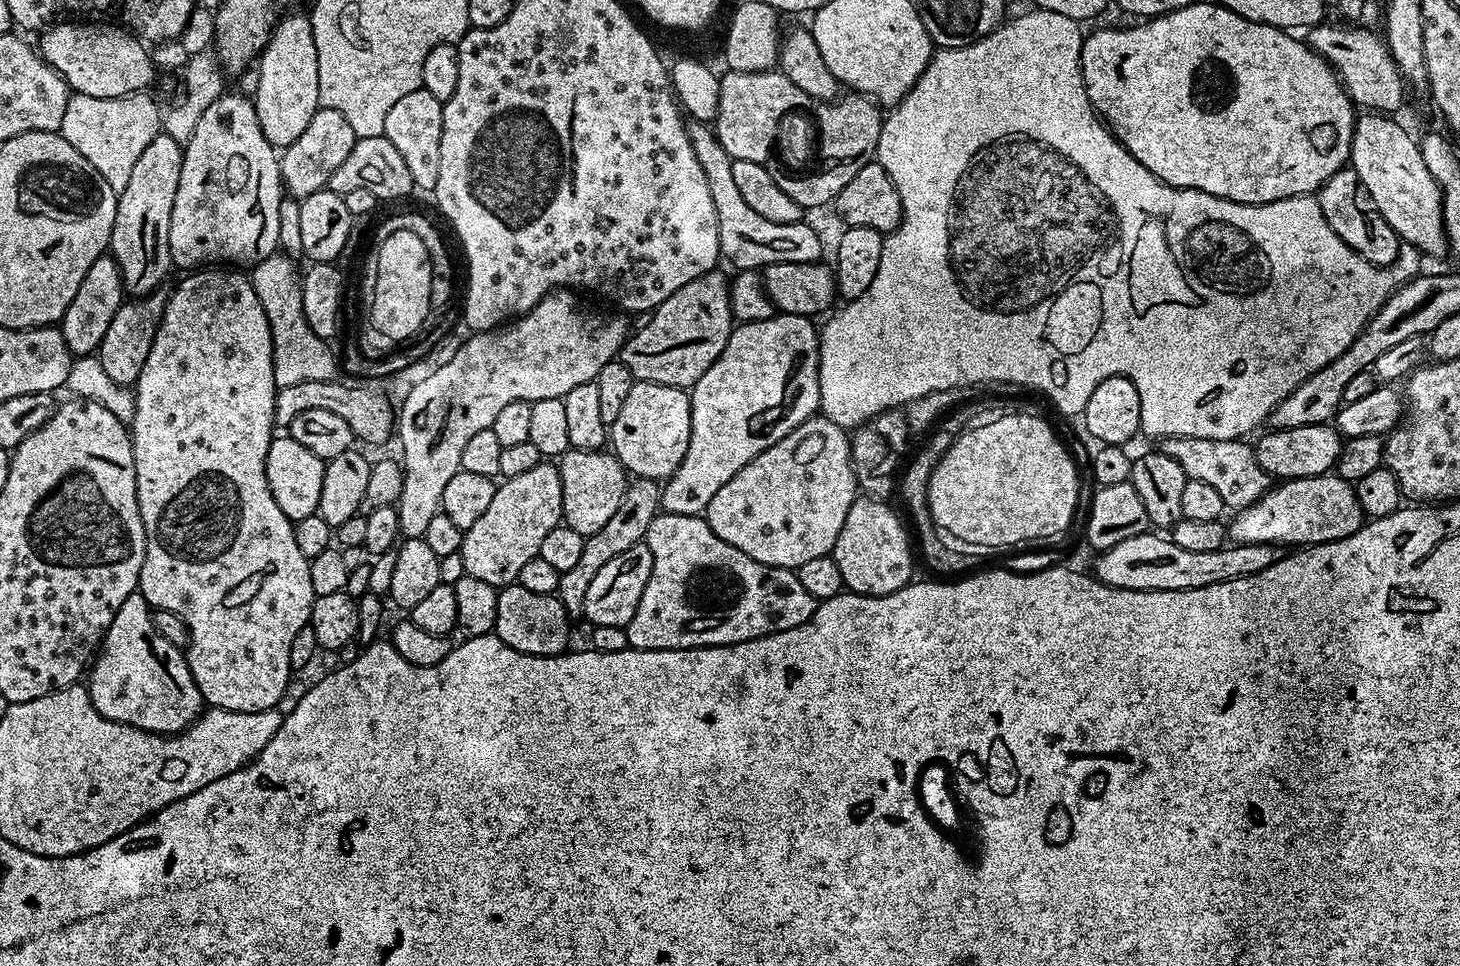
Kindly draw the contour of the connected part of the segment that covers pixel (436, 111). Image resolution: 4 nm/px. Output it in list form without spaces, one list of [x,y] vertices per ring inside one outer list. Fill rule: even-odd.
[[[421,86],[410,94],[405,94],[386,114],[384,136],[394,142],[394,150],[402,154],[410,169],[410,178],[417,189],[428,194],[435,193],[438,186],[438,170],[442,159],[442,110],[444,105],[434,94]]]

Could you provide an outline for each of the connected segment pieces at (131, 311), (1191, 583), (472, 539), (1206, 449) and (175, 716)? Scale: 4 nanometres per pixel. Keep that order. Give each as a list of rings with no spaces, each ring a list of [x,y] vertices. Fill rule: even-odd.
[[[157,290],[149,296],[137,296],[125,299],[106,329],[106,338],[102,338],[98,355],[102,362],[102,370],[116,384],[135,385],[142,374],[142,366],[146,366],[146,354],[150,354],[150,346],[154,346],[154,334],[162,322],[162,314],[166,310],[167,295]]]
[[[1149,530],[1134,538],[1126,538],[1126,542],[1118,542],[1118,546],[1103,549],[1097,555],[1100,557],[1096,560],[1094,576],[1103,584],[1126,590],[1190,590],[1202,586],[1214,586],[1218,582],[1230,582],[1234,578],[1246,578],[1250,574],[1270,570],[1270,566],[1277,564],[1285,554],[1285,549],[1279,544],[1233,543],[1231,546],[1225,546],[1218,550],[1182,550],[1182,546],[1178,546],[1167,535],[1157,534],[1155,531]]]
[[[541,462],[534,470],[518,474],[518,478],[504,480],[482,518],[464,529],[464,541],[459,550],[464,575],[482,578],[482,582],[490,582],[498,590],[513,583],[522,566],[540,555],[542,541],[550,530],[562,523],[563,514],[562,478],[555,463]]]
[[[1165,436],[1159,441],[1158,451],[1174,458],[1178,466],[1188,475],[1189,480],[1207,482],[1218,490],[1225,509],[1239,510],[1248,508],[1258,498],[1262,498],[1270,487],[1270,477],[1262,466],[1258,466],[1256,449],[1243,439],[1215,440],[1214,438],[1182,438],[1181,436]]]
[[[139,591],[132,592],[130,598],[126,598],[126,602],[118,606],[118,614],[114,614],[114,622],[110,622],[91,661],[90,671],[86,676],[86,687],[98,714],[114,722],[134,726],[138,730],[155,732],[158,736],[170,736],[189,728],[199,718],[205,702],[190,674],[187,655],[170,642],[166,642],[166,638],[153,622],[152,614],[153,609],[149,608]]]

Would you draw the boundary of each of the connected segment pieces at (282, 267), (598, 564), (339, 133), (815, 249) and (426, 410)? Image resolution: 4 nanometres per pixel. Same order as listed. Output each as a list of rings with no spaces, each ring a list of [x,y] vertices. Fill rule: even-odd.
[[[273,254],[267,256],[265,260],[255,265],[251,269],[250,279],[258,298],[262,302],[262,310],[266,310],[266,318],[270,322],[270,334],[272,335],[272,345],[274,346],[274,378],[277,388],[294,386],[294,382],[318,382],[319,380],[331,380],[338,372],[338,356],[332,353],[332,344],[324,340],[310,326],[304,317],[304,307],[302,306],[302,290],[300,289],[301,277],[296,276],[296,268],[293,257],[287,254]]]
[[[633,479],[625,487],[622,502],[618,502],[618,510],[614,510],[610,522],[606,522],[602,530],[598,530],[593,536],[585,539],[582,546],[582,558],[578,558],[578,563],[569,572],[560,573],[558,595],[560,601],[566,606],[569,617],[583,617],[586,590],[590,590],[590,582],[594,582],[594,574],[598,574],[598,570],[602,570],[606,562],[618,558],[618,554],[630,550],[630,546],[645,543],[650,530],[650,522],[654,522],[654,518],[661,511],[660,489],[661,485],[657,481]]]
[[[317,108],[314,118],[310,118],[310,126],[306,126],[302,135],[289,148],[283,149],[279,157],[283,191],[292,198],[303,198],[321,191],[327,185],[330,174],[342,166],[346,154],[354,150],[357,139],[350,122],[346,122],[338,110]]]
[[[692,122],[688,124],[688,137],[694,146],[694,154],[698,154],[698,162],[710,182],[710,194],[714,197],[714,210],[718,214],[718,238],[720,254],[725,261],[733,264],[733,269],[743,270],[755,268],[762,270],[768,264],[778,262],[798,262],[799,264],[815,264],[821,259],[820,233],[808,222],[798,224],[779,224],[770,222],[770,218],[762,218],[747,202],[734,182],[732,171],[733,158],[726,154],[722,142],[718,142],[715,131],[707,123]]]
[[[572,290],[549,292],[523,316],[491,332],[471,335],[450,362],[433,367],[429,376],[422,377],[417,384],[409,387],[403,397],[404,405],[398,408],[398,440],[400,436],[400,448],[404,451],[404,482],[396,508],[401,537],[423,537],[430,518],[440,511],[440,499],[442,490],[446,490],[446,482],[450,482],[450,478],[460,471],[462,449],[466,442],[470,442],[478,430],[492,427],[494,418],[498,418],[505,406],[510,406],[510,402],[515,400],[535,402],[546,398],[563,398],[574,390],[574,386],[593,383],[602,366],[619,357],[620,349],[630,335],[630,328],[623,320],[625,317],[604,317],[596,312],[583,312],[576,305],[576,296],[577,293]]]

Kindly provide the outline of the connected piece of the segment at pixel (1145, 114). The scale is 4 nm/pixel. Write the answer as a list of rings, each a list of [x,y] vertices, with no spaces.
[[[1193,2],[1190,6],[1182,6],[1182,10],[1174,10],[1164,16],[1154,16],[1133,24],[1136,24],[1133,28],[1100,28],[1097,32],[1087,33],[1080,51],[1080,69],[1088,101],[1106,121],[1112,135],[1163,184],[1175,188],[1193,188],[1199,192],[1214,194],[1218,198],[1226,198],[1230,202],[1269,204],[1291,196],[1319,193],[1320,187],[1339,168],[1349,163],[1352,155],[1352,135],[1358,119],[1357,109],[1348,97],[1344,85],[1340,83],[1340,77],[1332,71],[1332,65],[1312,51],[1303,39],[1295,40],[1292,37],[1295,35],[1289,34],[1283,28],[1250,22],[1228,8],[1223,8],[1219,2]]]

